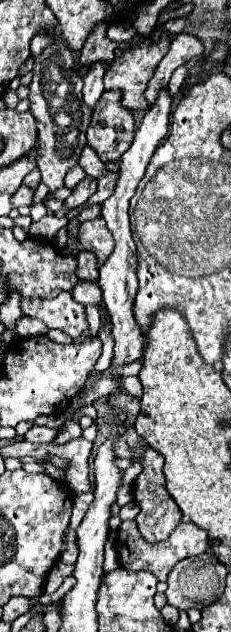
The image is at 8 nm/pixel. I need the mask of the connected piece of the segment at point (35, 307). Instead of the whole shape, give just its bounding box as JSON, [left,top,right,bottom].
[21,291,87,337]

